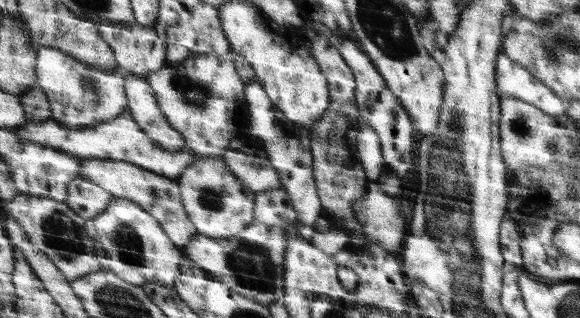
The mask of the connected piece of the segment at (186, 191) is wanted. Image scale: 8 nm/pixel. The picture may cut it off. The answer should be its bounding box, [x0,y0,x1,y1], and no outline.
[177,157,256,238]

